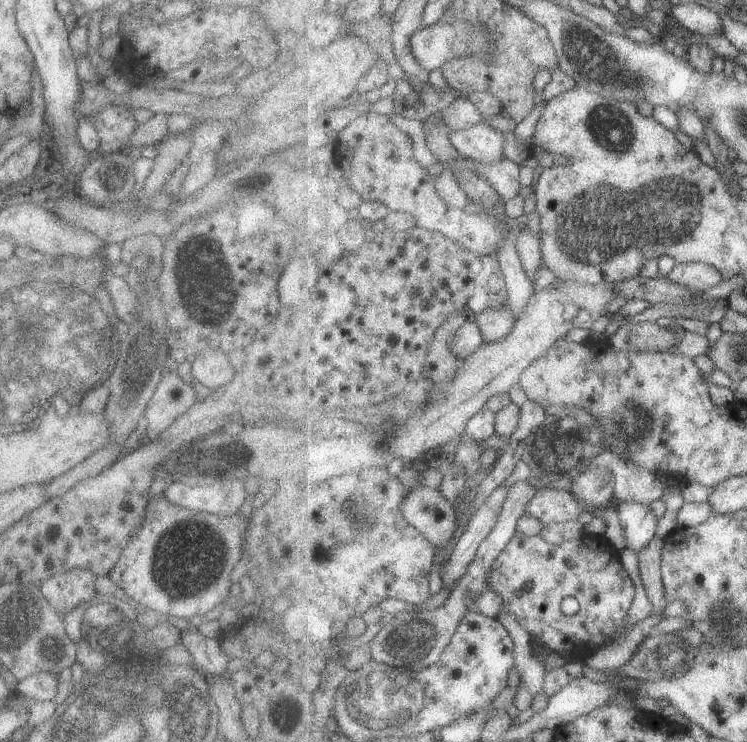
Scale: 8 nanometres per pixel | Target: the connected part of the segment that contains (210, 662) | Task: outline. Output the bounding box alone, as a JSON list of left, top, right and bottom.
[182,623,228,676]

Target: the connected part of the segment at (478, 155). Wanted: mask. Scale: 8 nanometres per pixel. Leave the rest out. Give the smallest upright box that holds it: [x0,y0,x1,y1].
[449,123,506,164]

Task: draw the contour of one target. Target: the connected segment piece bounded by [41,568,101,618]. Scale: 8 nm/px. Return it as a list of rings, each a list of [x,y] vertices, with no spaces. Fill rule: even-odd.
[[[75,568],[66,574],[51,576],[43,582],[41,589],[50,606],[62,618],[68,610],[101,597],[94,587],[96,578],[89,570]]]

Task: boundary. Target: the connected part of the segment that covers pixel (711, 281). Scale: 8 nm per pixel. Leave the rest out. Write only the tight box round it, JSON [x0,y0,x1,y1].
[665,262,728,292]

